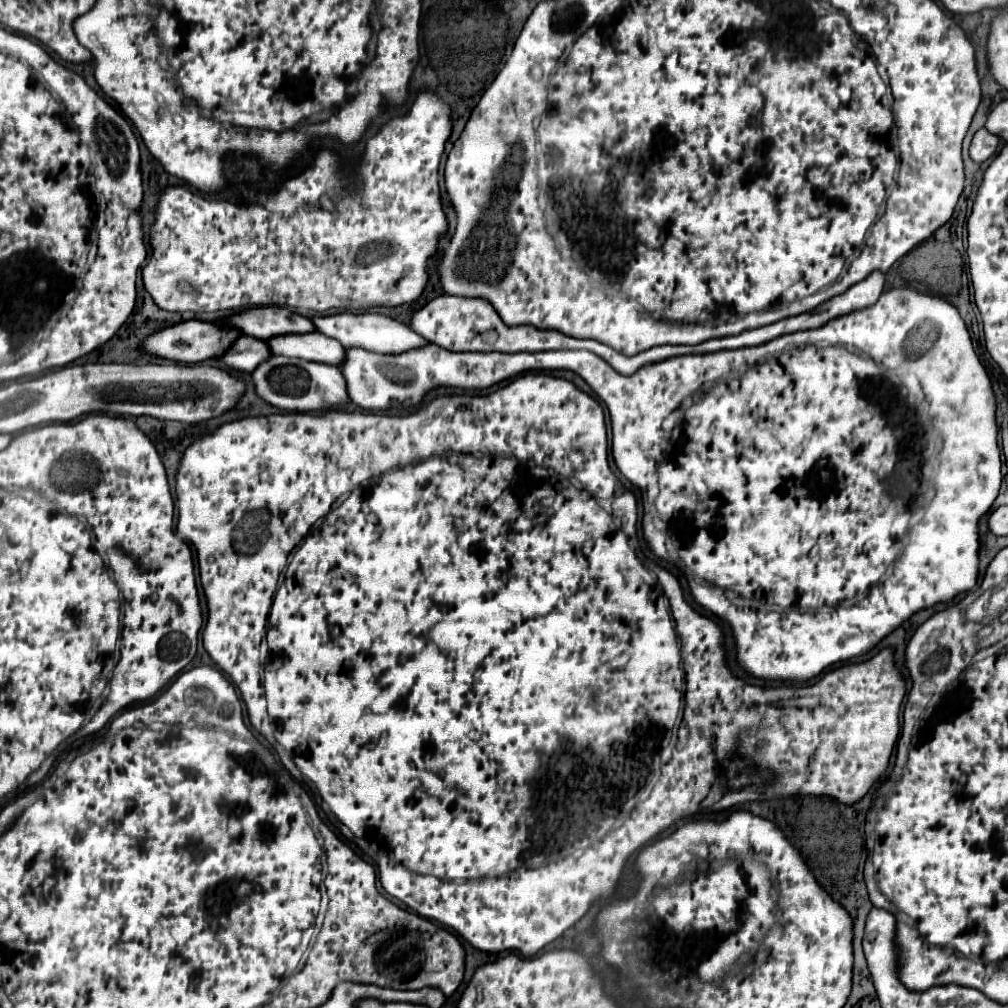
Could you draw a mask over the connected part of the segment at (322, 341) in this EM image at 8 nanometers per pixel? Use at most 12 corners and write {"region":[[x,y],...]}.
{"region":[[323,333],[267,341],[275,355],[339,367],[345,347]]}

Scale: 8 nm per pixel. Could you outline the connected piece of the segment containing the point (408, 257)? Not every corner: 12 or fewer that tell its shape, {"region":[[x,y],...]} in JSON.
{"region":[[421,91],[355,173],[167,185],[165,311],[421,297],[449,223],[451,105]]}

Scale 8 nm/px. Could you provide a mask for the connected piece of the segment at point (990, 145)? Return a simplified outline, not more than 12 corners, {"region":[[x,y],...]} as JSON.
{"region":[[979,129],[971,141],[969,157],[975,163],[991,159],[999,137]]}

